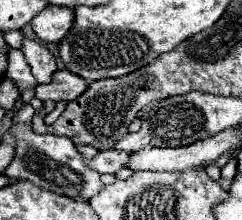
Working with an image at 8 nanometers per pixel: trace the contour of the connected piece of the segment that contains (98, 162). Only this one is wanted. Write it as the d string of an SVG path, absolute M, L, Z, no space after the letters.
M100 151L96 157L86 159L86 165L92 171L98 171L102 175L106 173L116 173L124 167L124 157L128 157L128 153L120 153L120 151Z

